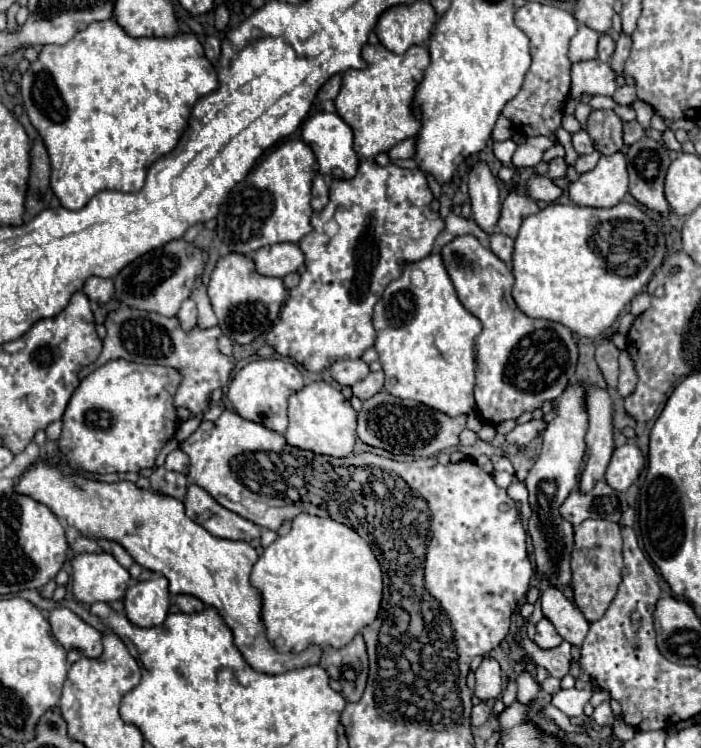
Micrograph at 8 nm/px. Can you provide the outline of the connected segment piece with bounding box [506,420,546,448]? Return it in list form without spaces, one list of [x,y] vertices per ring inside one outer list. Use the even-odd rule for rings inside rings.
[[[530,420],[526,424],[518,424],[510,434],[506,434],[506,440],[518,448],[522,446],[528,446],[538,432],[542,432],[546,428],[544,420]]]

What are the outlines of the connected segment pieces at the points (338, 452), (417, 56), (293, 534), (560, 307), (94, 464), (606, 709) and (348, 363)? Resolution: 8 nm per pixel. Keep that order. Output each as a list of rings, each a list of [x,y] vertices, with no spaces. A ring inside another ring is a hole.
[[[316,380],[294,392],[288,400],[288,418],[290,424],[286,430],[286,442],[290,446],[334,458],[346,458],[352,454],[356,442],[356,410],[350,406],[348,398],[328,382]]]
[[[366,44],[362,58],[366,62],[364,70],[346,70],[342,74],[342,90],[334,104],[354,132],[354,150],[362,158],[374,158],[420,132],[420,122],[412,114],[412,96],[430,64],[430,52],[424,46],[410,46],[404,54],[394,54],[382,44]]]
[[[298,514],[292,520],[292,528],[286,536],[278,536],[266,550],[264,554],[258,558],[258,562],[252,568],[250,574],[250,584],[258,590],[260,598],[262,598],[262,624],[266,626],[266,636],[270,640],[270,644],[278,650],[278,652],[302,652],[304,648],[308,648],[310,644],[330,644],[334,648],[342,648],[346,646],[364,626],[372,624],[374,618],[378,616],[380,610],[380,602],[382,602],[382,570],[380,564],[376,560],[376,556],[372,554],[370,546],[364,542],[364,538],[354,532],[350,526],[334,522],[332,518],[318,518],[318,516],[310,516],[310,514]]]
[[[620,202],[614,208],[582,208],[582,206],[576,206],[576,204],[550,204],[544,210],[540,210],[538,214],[528,216],[520,226],[520,234],[516,238],[514,258],[512,258],[512,268],[514,268],[514,278],[516,278],[512,296],[518,304],[518,308],[530,318],[544,318],[544,320],[560,322],[560,324],[568,326],[578,336],[588,336],[588,338],[602,336],[608,328],[612,328],[612,324],[616,322],[618,314],[626,308],[626,304],[630,304],[630,300],[644,290],[644,286],[650,282],[650,278],[654,276],[654,272],[662,264],[662,260],[666,256],[666,250],[668,250],[664,238],[666,238],[664,230],[644,210],[640,210],[638,206],[628,204],[628,202]]]
[[[110,360],[88,374],[74,390],[64,414],[58,446],[74,468],[88,472],[140,472],[152,468],[156,456],[178,428],[174,394],[180,372],[128,360]]]
[[[610,700],[602,702],[598,708],[594,708],[594,722],[598,722],[600,726],[614,726],[614,714],[610,710]]]
[[[338,360],[330,368],[330,376],[340,384],[340,386],[354,386],[362,378],[368,376],[368,364],[358,360]]]

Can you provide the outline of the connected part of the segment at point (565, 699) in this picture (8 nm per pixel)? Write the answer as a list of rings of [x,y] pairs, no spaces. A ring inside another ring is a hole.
[[[578,688],[558,690],[556,694],[552,694],[552,704],[570,718],[572,716],[582,716],[584,714],[584,704],[590,700],[592,694],[592,690],[578,690]]]

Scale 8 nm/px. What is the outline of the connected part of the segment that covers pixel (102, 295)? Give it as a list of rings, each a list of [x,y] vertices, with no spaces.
[[[90,276],[90,278],[84,282],[82,292],[90,298],[90,302],[106,304],[106,302],[112,298],[112,294],[114,294],[114,284],[112,284],[112,280],[108,280],[108,278]]]

